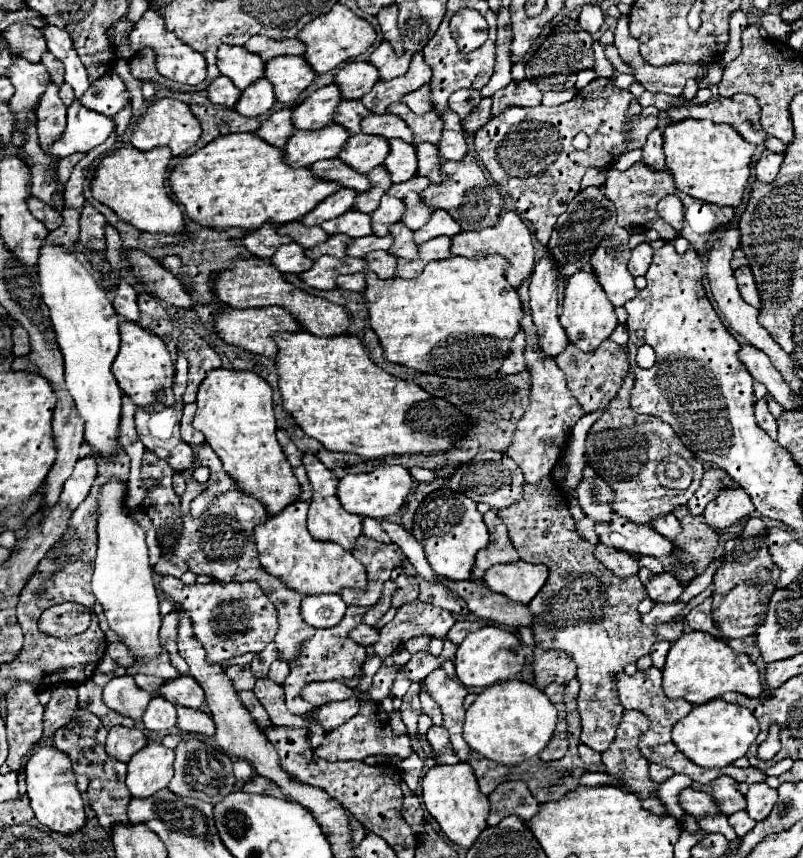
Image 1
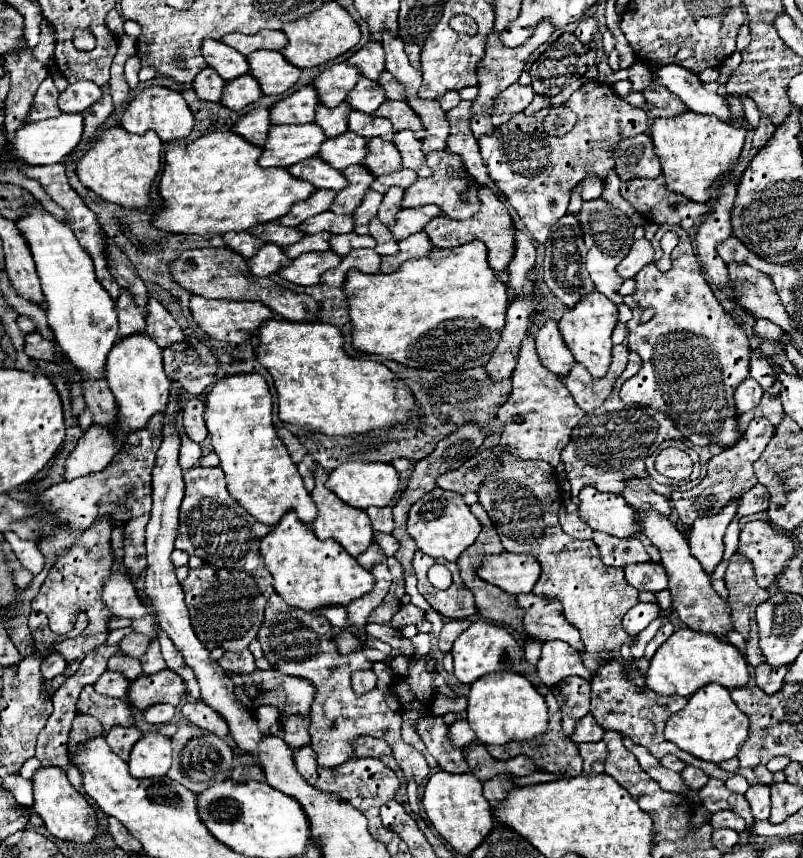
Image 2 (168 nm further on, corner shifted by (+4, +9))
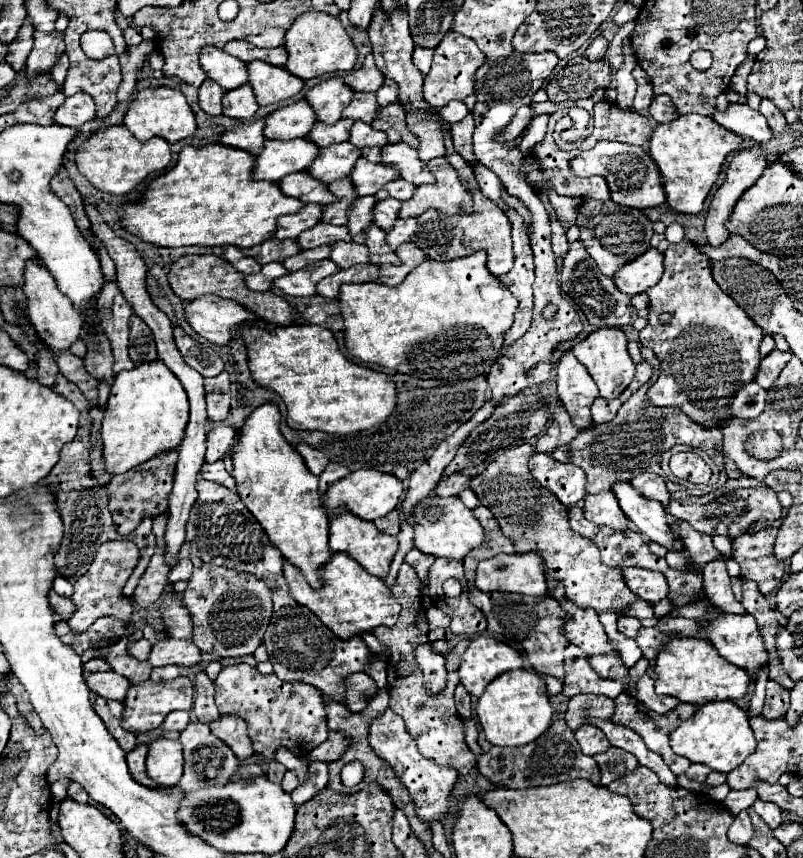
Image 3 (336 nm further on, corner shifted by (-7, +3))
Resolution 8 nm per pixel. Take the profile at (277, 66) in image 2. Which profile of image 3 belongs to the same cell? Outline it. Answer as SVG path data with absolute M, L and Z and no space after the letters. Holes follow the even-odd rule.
M254 60L248 66L248 84L252 86L256 94L256 102L260 106L268 106L286 98L296 96L304 82L284 68L276 68L270 64L264 64L260 60Z

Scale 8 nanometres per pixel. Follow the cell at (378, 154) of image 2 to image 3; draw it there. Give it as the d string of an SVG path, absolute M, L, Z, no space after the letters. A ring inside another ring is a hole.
M358 158L356 166L350 172L350 180L358 196L374 196L378 188L396 178L400 178L396 168L388 168L384 164L372 164L364 158Z

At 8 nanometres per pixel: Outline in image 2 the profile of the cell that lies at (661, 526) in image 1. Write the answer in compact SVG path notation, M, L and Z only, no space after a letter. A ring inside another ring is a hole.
M633 480L627 484L627 488L621 494L629 506L633 506L637 512L647 512L647 510L655 510L663 516L671 514L671 504L669 498L655 494L647 482L643 480Z

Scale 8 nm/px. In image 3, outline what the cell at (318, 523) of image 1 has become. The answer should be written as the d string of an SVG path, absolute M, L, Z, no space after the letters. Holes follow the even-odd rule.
M344 512L342 516L336 516L330 524L330 550L332 552L346 552L360 566L364 566L370 574L384 580L388 576L390 562L398 550L398 540L396 540L396 536L388 536L388 534L380 532L372 522L364 522L356 516L352 516L350 512Z

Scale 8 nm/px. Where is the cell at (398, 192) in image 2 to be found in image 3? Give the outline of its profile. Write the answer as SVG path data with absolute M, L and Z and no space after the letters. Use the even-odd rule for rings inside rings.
M384 198L384 200L376 200L374 212L372 212L372 222L378 224L378 228L382 228L384 232L390 232L390 228L394 226L394 220L398 218L398 208L400 208L400 200L394 198Z

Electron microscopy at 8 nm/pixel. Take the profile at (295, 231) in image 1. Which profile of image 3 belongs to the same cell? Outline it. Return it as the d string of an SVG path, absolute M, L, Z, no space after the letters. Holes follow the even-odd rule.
M266 240L260 246L248 250L250 256L254 256L260 264L268 264L268 262L284 262L288 256L294 256L300 250L298 244L294 244L294 240Z

